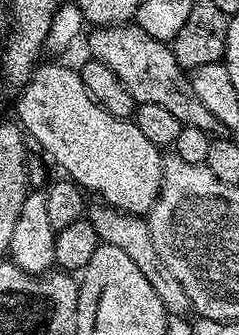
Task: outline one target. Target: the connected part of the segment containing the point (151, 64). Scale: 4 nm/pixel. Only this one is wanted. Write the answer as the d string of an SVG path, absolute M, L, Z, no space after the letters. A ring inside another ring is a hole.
M134 22L113 27L96 27L90 33L92 35L87 39L87 47L91 50L90 58L101 61L101 65L109 65L109 69L113 69L113 73L117 73L117 77L121 77L121 85L125 85L125 89L129 89L136 104L161 105L167 112L173 113L173 117L177 117L177 121L181 121L184 127L201 129L208 133L220 130L217 117L213 117L213 113L209 113L209 109L205 109L201 97L197 97L197 92L193 89L188 72L184 71L181 65L177 65L177 57L173 57L170 46L164 40L149 37L149 33L145 33L145 29L141 29Z

